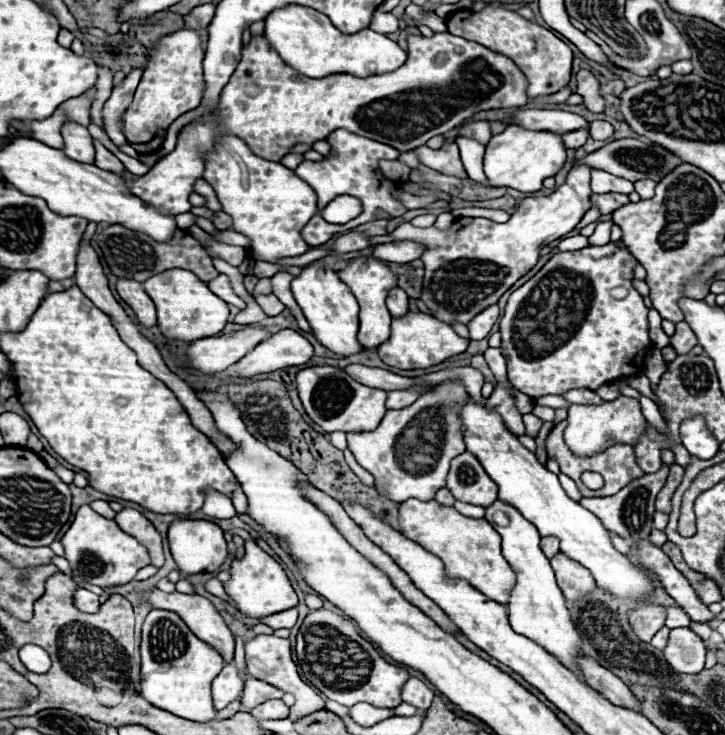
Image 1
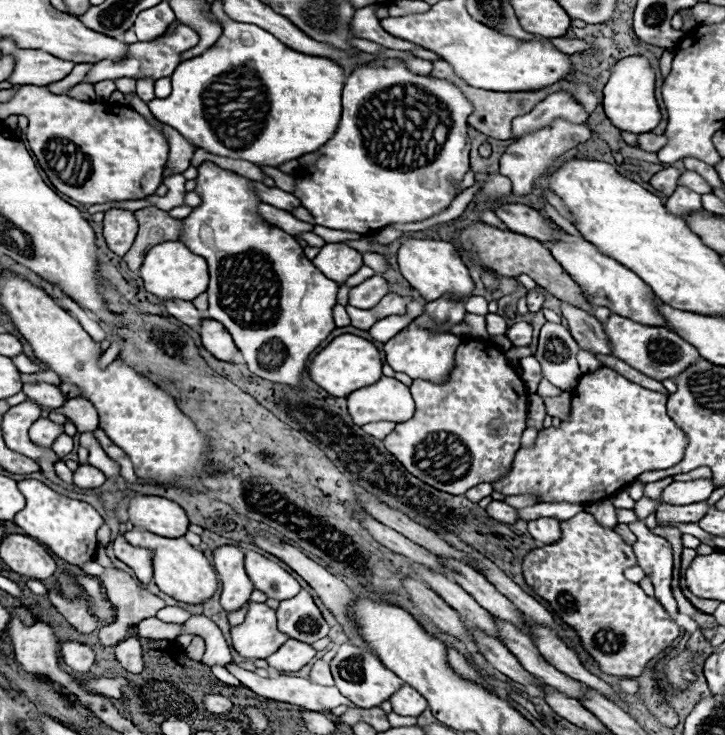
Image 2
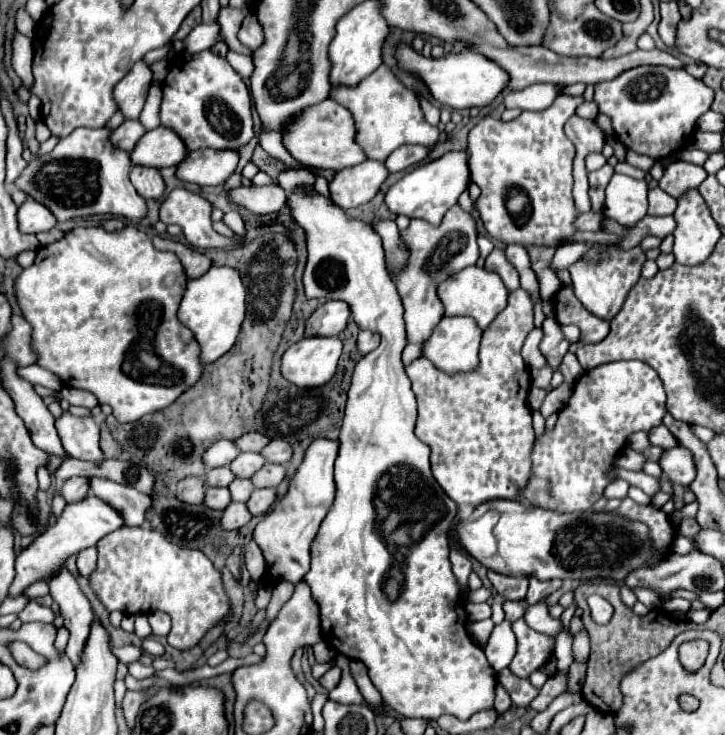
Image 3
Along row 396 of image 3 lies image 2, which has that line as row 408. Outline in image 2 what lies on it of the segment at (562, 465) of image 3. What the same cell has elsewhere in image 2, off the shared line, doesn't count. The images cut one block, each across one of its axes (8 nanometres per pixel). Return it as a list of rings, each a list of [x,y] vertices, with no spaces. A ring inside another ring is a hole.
[[[602,368],[580,378],[568,420],[562,420],[558,428],[550,426],[538,432],[530,448],[520,448],[514,456],[512,468],[506,476],[492,482],[492,488],[504,496],[530,494],[538,502],[568,502],[568,504],[592,504],[604,500],[628,486],[642,472],[664,470],[680,462],[684,456],[686,438],[684,432],[674,426],[666,414],[666,394],[646,390],[610,368]]]

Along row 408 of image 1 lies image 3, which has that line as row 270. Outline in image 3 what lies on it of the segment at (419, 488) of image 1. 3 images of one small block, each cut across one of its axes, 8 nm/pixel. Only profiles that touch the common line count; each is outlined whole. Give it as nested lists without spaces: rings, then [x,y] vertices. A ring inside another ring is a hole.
[[[458,204],[452,206],[444,220],[434,226],[426,220],[410,220],[410,226],[400,232],[400,240],[408,250],[406,264],[400,272],[390,274],[398,294],[404,304],[404,322],[406,322],[406,340],[408,342],[422,342],[434,332],[436,324],[444,318],[444,306],[440,304],[438,296],[432,296],[438,284],[444,282],[446,276],[452,276],[466,266],[476,264],[480,250],[476,244],[476,224],[470,214],[466,214]]]

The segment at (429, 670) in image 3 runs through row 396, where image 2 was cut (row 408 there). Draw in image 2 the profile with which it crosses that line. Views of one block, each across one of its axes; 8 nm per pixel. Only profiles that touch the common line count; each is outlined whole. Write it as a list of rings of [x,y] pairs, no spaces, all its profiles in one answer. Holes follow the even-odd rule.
[[[382,376],[376,384],[348,396],[348,412],[358,426],[370,422],[404,422],[414,416],[414,400],[408,386]]]

